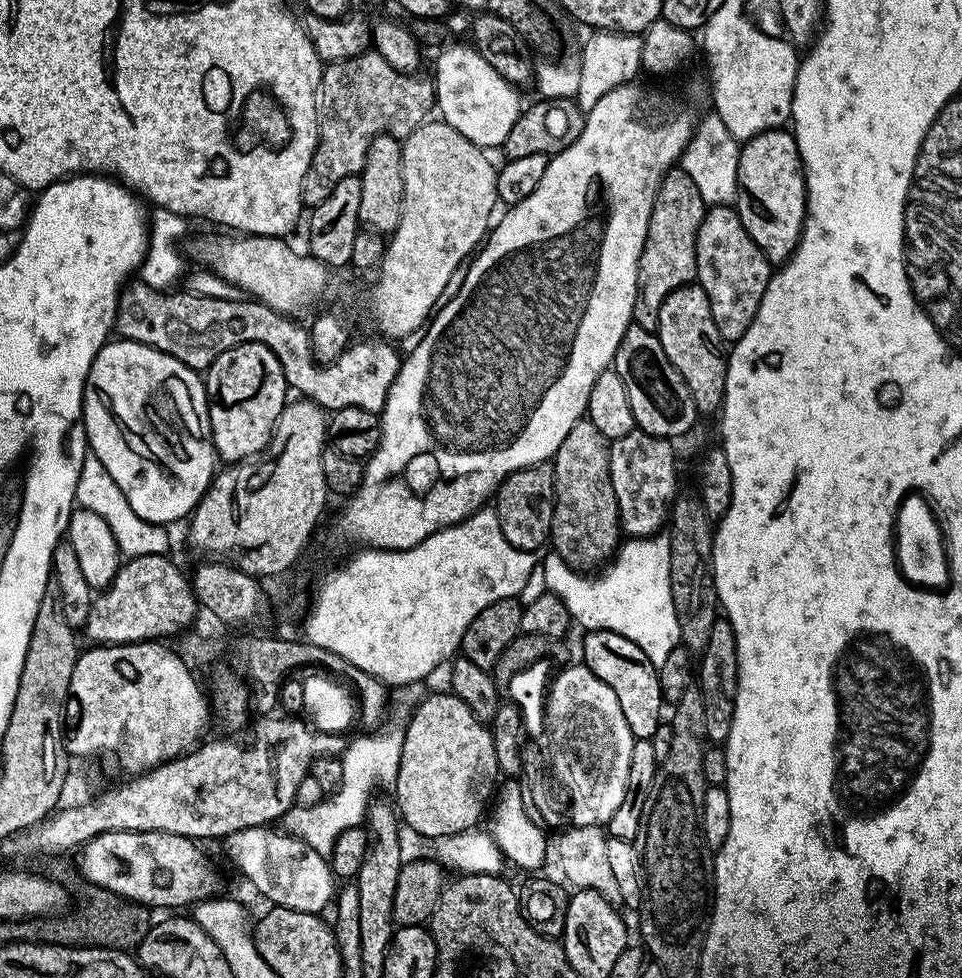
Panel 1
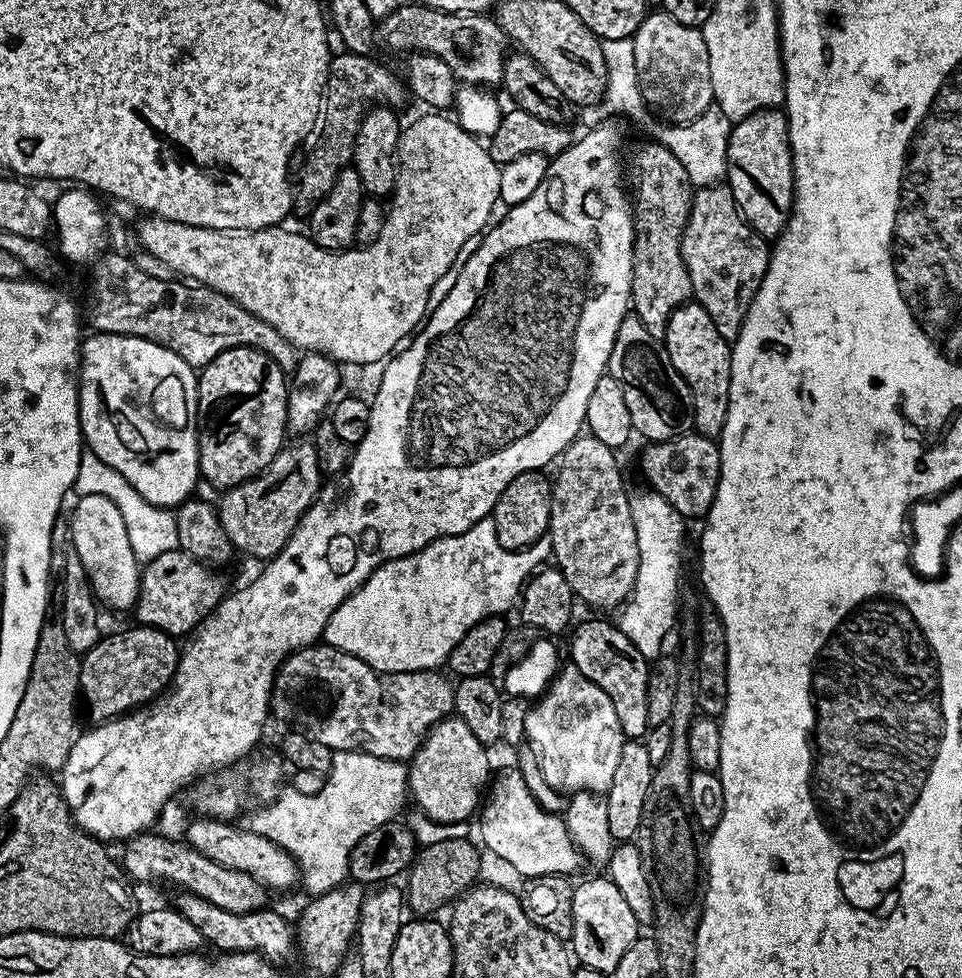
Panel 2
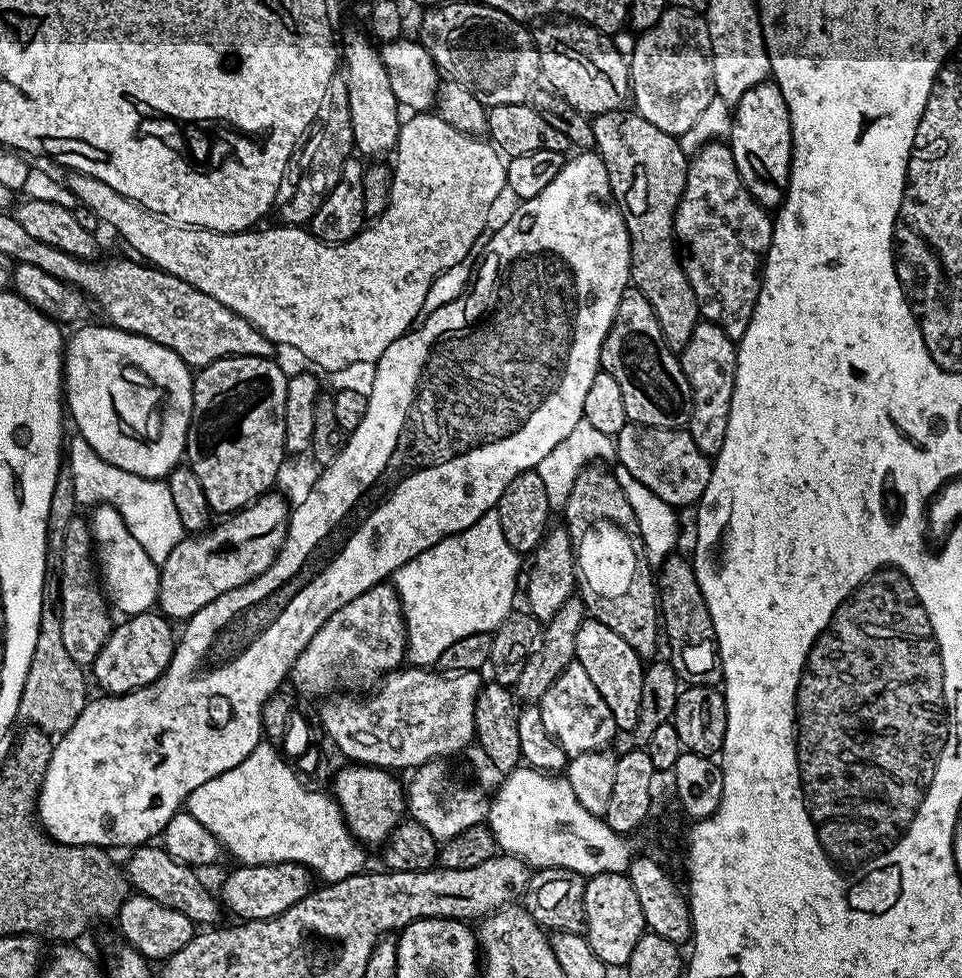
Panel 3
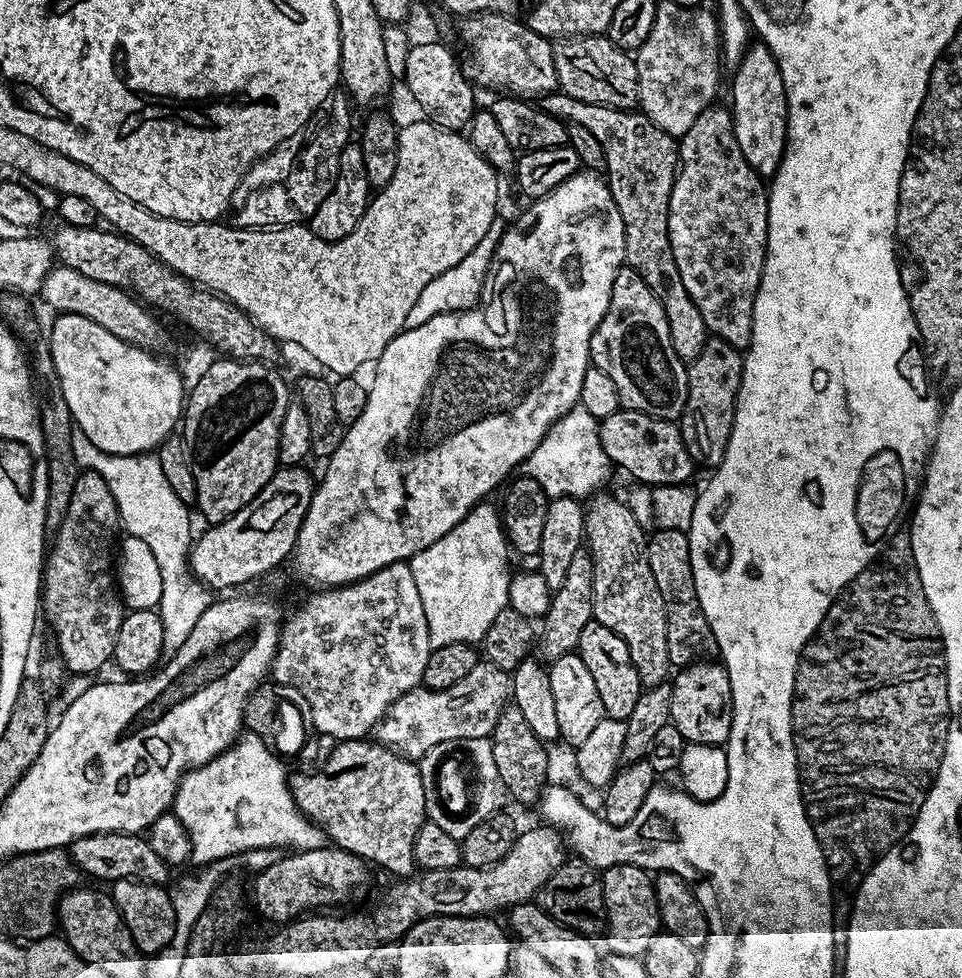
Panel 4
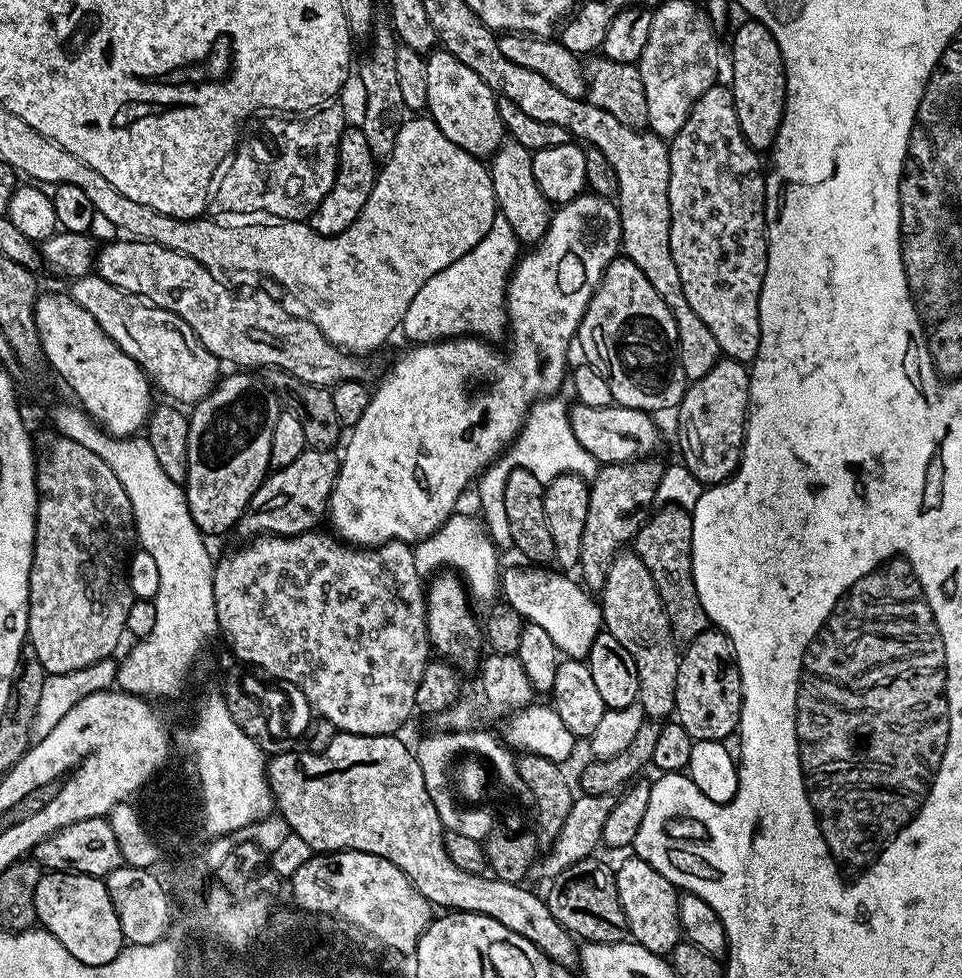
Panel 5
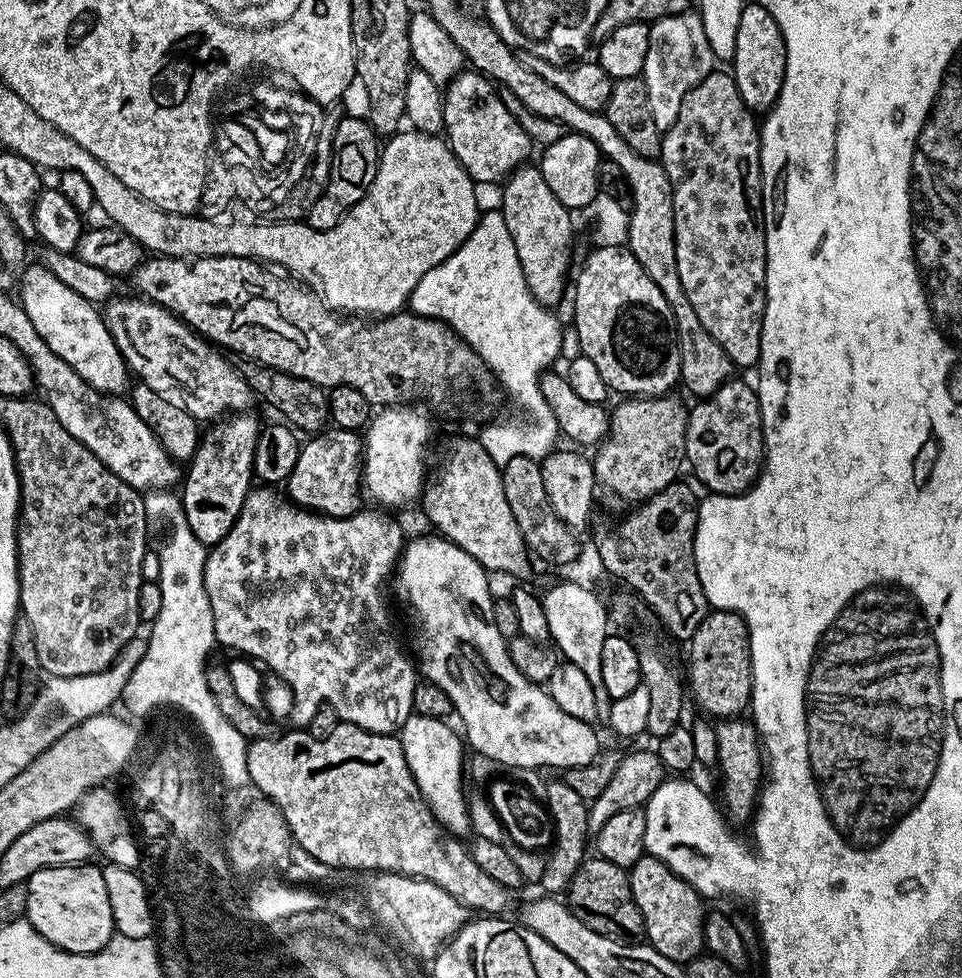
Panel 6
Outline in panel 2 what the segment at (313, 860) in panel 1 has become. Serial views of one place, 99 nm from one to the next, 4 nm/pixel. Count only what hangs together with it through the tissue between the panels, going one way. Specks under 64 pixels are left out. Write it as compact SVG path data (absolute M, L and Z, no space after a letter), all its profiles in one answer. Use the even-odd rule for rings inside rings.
M192 818L188 824L186 842L194 850L198 850L198 854L206 854L210 862L218 862L218 866L226 866L230 870L242 870L262 882L269 890L292 888L295 884L297 887L298 869L290 853L274 842L248 831L247 827L235 828L236 826L227 820Z

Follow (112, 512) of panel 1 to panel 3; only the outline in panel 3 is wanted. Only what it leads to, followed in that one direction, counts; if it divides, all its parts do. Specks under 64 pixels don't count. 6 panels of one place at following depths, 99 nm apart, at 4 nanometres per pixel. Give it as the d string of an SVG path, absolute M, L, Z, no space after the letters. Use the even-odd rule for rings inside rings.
M79 434L67 441L66 464L73 475L77 505L108 504L113 507L153 562L157 565L164 564L170 550L174 550L174 546L178 546L178 542L186 535L167 483L164 480L151 480L130 474L118 466L107 464Z

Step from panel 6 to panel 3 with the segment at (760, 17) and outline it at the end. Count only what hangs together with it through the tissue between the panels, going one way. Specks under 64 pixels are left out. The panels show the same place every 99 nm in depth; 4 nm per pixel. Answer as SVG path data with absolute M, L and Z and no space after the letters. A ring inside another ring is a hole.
M765 82L754 86L750 90L746 90L746 94L742 94L742 98L734 105L732 114L732 131L730 133L730 147L734 154L734 164L738 166L738 174L742 178L742 182L746 186L746 190L750 193L763 208L769 210L779 209L780 205L784 202L784 191L788 189L788 175L792 169L792 119L790 118L790 110L786 98L781 94L780 88L774 82Z

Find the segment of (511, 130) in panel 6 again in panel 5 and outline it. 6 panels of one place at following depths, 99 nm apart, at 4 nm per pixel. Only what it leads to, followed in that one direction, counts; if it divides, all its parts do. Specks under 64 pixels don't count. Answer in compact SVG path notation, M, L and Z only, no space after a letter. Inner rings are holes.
M433 50L427 53L425 59L426 83L428 105L427 115L466 154L477 158L490 158L499 150L501 144L505 143L506 133L504 123L498 114L496 105L497 95L470 70L470 66L465 66L454 58L454 54L443 50Z

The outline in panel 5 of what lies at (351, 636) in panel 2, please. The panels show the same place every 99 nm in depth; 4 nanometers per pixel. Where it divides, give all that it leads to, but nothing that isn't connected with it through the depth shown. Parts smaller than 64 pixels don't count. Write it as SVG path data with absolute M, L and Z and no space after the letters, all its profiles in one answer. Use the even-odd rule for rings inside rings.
M460 515L449 516L448 521L437 532L415 545L414 562L421 574L432 574L441 566L447 566L462 577L473 601L495 601L502 584L502 563L500 564L497 548L485 531L484 524L476 516Z

